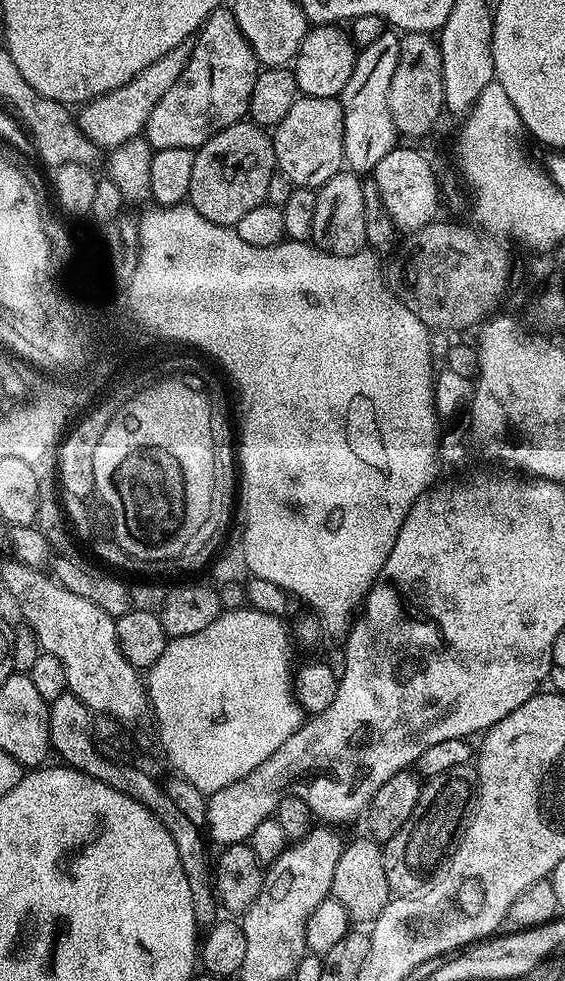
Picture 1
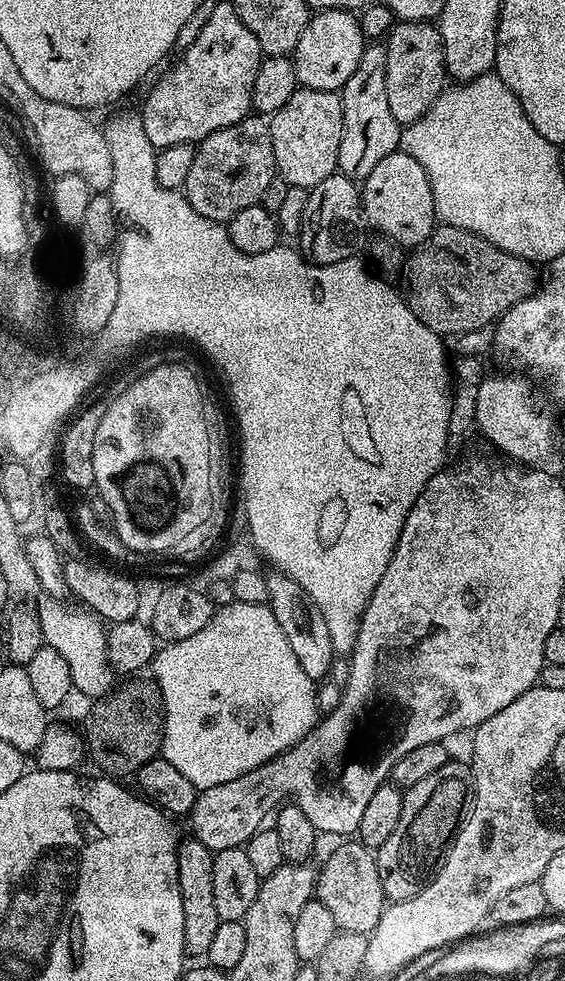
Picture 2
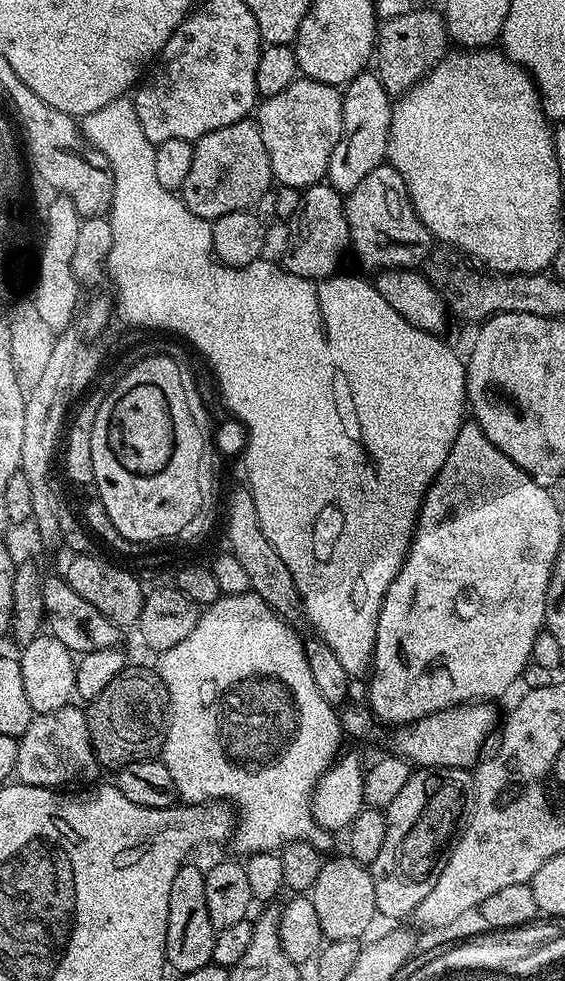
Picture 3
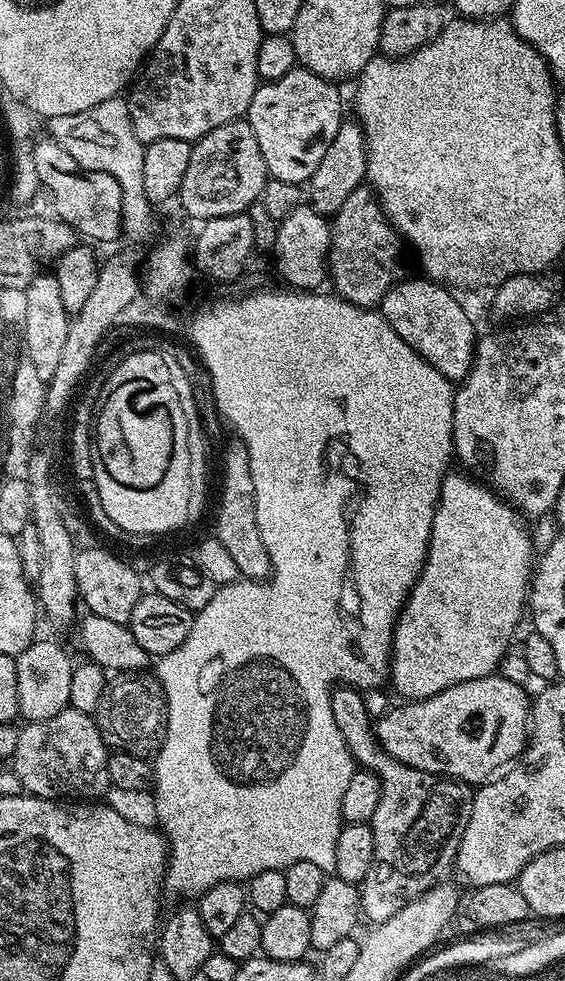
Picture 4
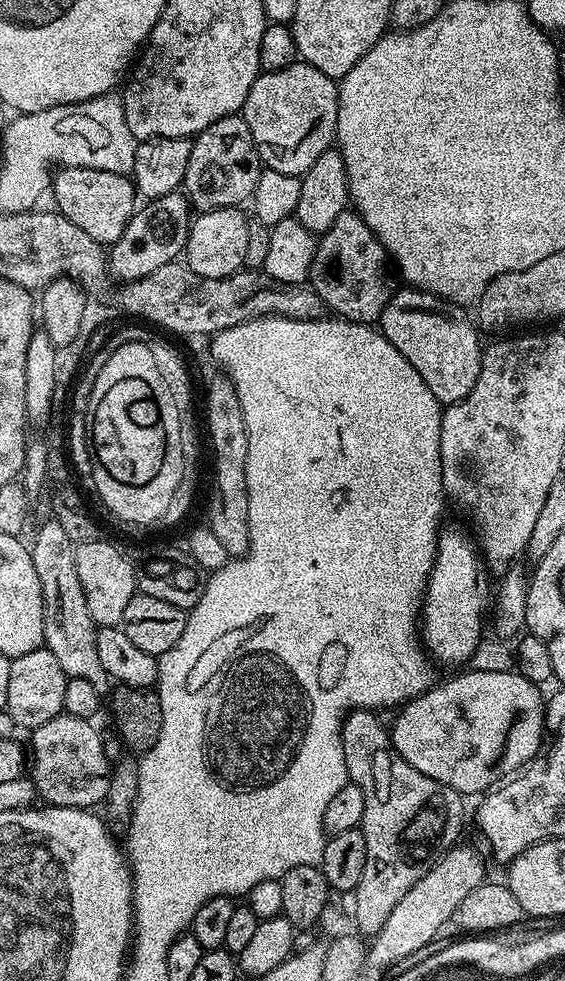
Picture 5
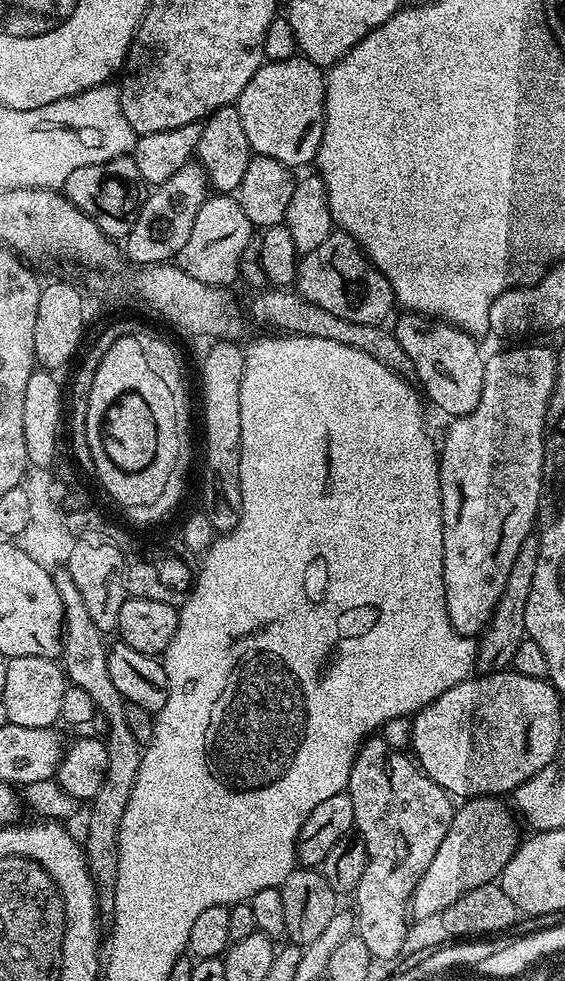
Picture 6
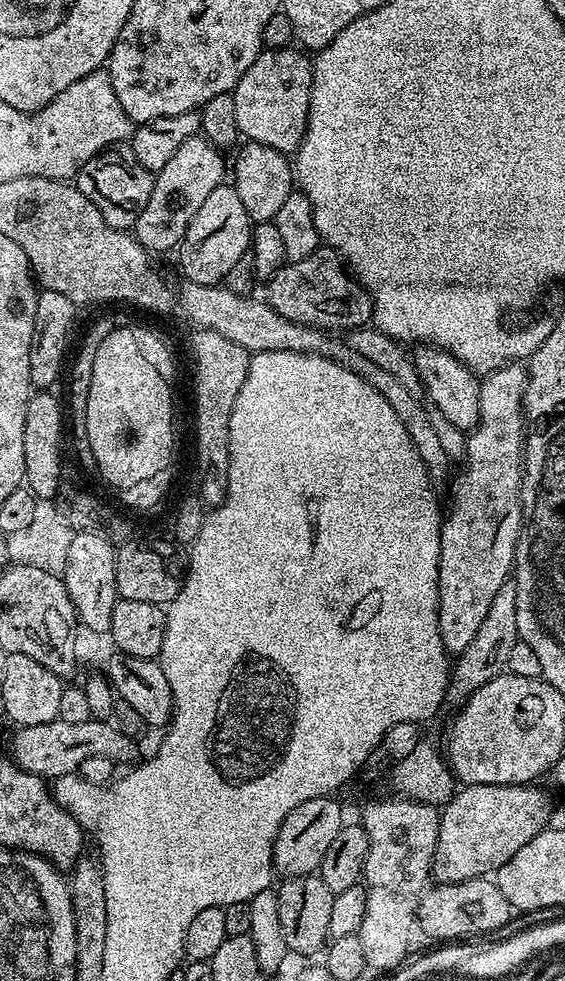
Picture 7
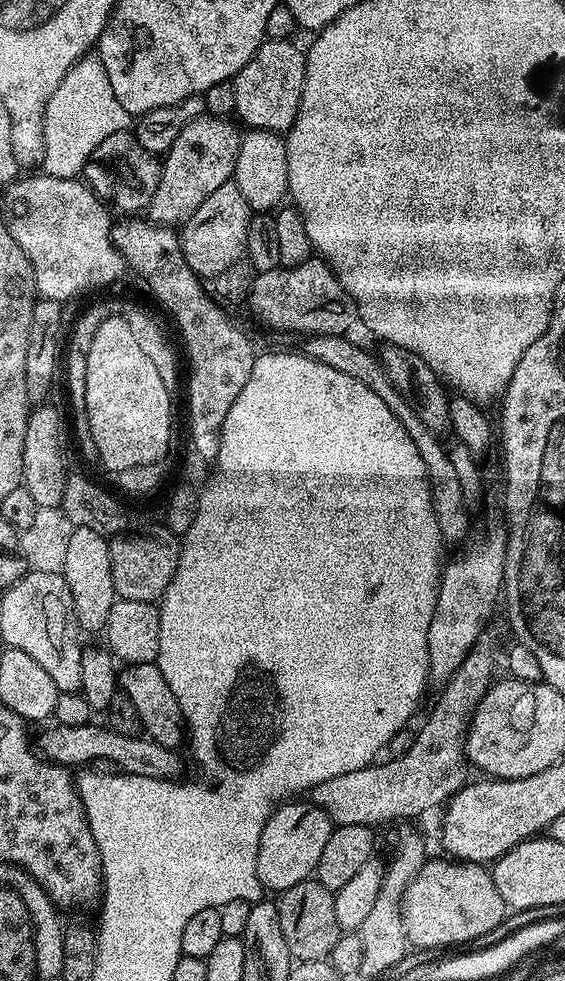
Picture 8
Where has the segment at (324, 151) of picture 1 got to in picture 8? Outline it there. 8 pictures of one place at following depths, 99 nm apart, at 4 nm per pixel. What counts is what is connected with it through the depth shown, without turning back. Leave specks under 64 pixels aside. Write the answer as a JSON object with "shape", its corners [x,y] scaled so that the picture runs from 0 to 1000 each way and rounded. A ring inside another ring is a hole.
{"shape":[[[469,40],[450,59],[442,59],[421,76],[411,78],[407,85],[414,92],[416,117],[427,118],[441,131],[462,130],[503,137],[524,123],[538,87],[540,54],[533,50],[529,53],[517,44],[515,40]]]}

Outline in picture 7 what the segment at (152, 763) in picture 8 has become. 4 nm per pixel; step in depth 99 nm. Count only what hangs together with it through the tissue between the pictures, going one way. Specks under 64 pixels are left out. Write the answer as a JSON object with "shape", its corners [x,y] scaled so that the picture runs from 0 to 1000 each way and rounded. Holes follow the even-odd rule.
{"shape":[[[90,734],[67,740],[30,741],[21,750],[21,776],[39,785],[62,791],[97,793],[120,787],[135,787],[152,773],[179,771],[195,773],[200,780],[232,780],[242,774],[242,755],[232,750],[216,748],[204,737],[189,734],[154,734],[152,736],[110,736]]]}

